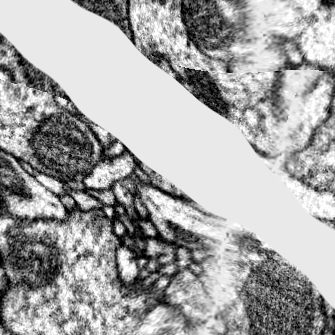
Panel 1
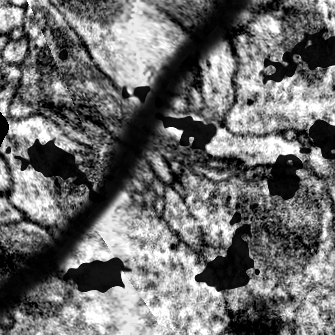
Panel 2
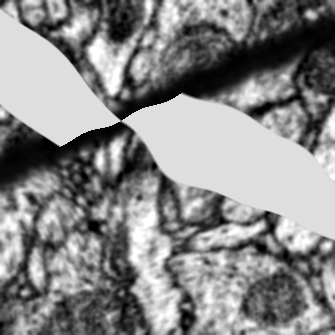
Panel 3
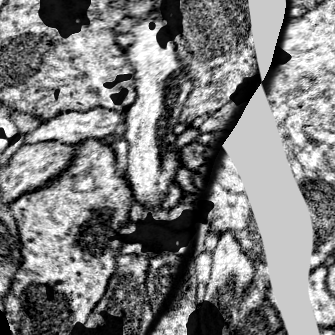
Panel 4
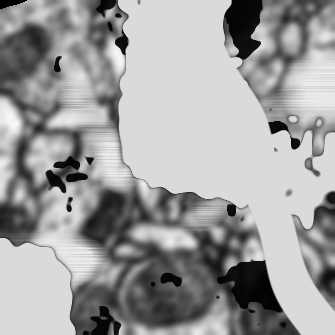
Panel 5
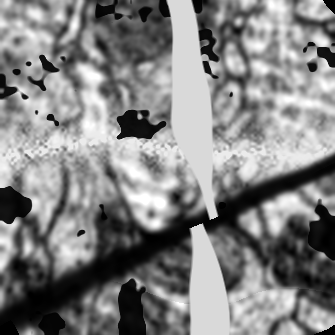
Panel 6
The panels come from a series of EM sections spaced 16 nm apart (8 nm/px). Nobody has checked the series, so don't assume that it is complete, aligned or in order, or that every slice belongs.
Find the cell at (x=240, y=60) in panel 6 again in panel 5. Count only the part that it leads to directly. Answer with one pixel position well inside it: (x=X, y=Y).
(x=292, y=38)

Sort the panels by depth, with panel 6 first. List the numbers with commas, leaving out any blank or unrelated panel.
6, 5, 1, 4, 2, 3

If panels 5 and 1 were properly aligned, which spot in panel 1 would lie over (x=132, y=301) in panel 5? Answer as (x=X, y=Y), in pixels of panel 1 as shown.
(x=73, y=126)

